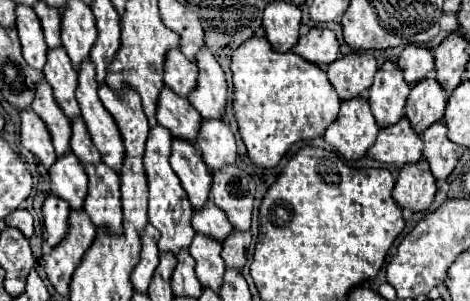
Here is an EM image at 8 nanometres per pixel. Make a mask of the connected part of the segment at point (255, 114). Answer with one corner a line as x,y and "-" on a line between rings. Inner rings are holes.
253,35
249,41
245,41
241,47
235,49
231,55
231,71
233,71
233,111
239,123
241,139
247,147
249,159
259,167
275,167
279,159
289,151
289,147
299,139
313,139
325,133
327,125
337,119
341,99
337,97
337,91
329,85
325,69
321,65
313,65
311,61
303,61
297,53
277,53
269,45
265,37

